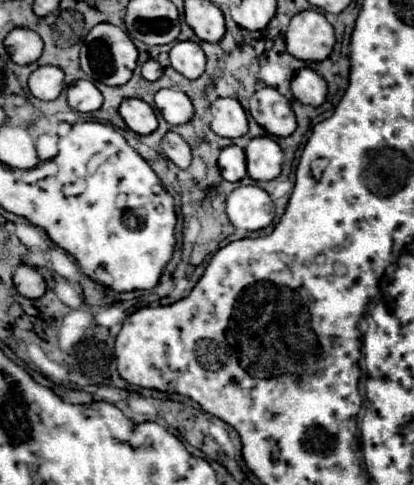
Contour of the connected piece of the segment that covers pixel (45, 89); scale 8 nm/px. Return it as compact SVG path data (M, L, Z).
M37 67L29 77L29 91L43 101L59 97L63 89L63 71L59 67Z

